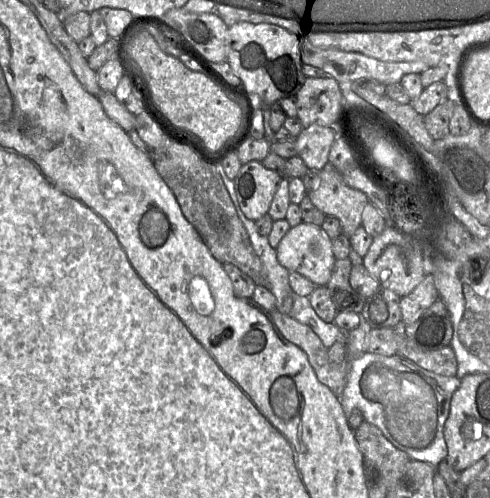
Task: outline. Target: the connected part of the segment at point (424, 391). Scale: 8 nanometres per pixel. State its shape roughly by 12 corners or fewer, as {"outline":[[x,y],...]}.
{"outline":[[398,354],[349,359],[340,400],[436,468],[461,379]]}

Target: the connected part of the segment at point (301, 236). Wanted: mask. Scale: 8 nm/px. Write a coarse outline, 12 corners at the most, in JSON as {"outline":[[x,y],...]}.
{"outline":[[301,222],[276,247],[281,266],[327,286],[336,260],[322,227]]}

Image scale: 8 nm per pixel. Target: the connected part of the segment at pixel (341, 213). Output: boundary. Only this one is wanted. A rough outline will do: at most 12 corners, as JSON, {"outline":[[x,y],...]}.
{"outline":[[334,168],[307,195],[348,239],[369,200]]}

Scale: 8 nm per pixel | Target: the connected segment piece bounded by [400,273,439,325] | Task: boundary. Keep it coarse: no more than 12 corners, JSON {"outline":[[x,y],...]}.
{"outline":[[427,273],[401,297],[402,322],[415,322],[438,298]]}

